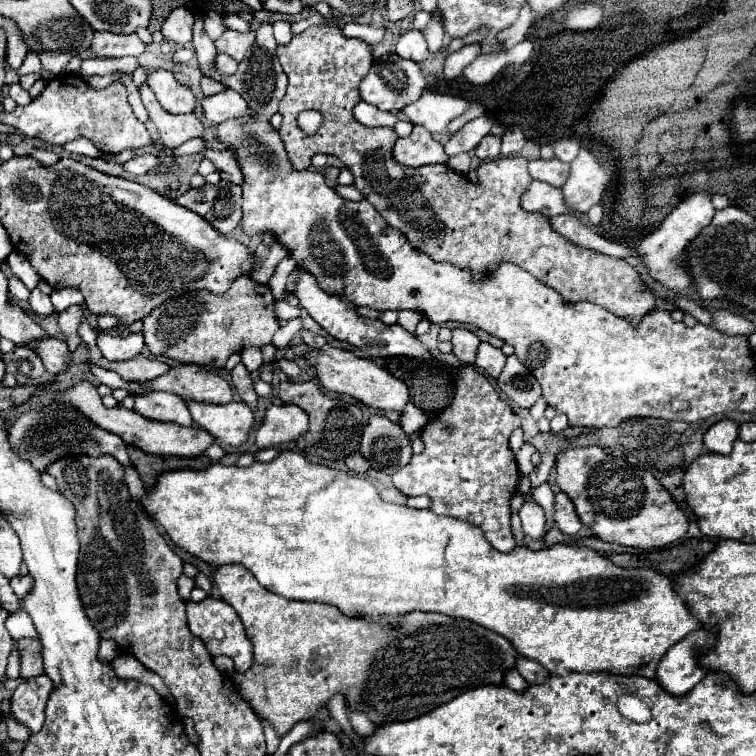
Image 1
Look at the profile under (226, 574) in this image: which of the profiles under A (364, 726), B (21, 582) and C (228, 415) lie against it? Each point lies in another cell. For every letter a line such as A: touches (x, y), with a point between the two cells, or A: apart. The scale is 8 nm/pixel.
A: touches (364, 714)
B: apart
C: apart

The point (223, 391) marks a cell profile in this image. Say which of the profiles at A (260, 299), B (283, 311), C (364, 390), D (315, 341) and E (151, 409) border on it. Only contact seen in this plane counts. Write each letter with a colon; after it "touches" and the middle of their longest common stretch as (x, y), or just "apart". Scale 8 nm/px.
A: touches (203, 366)
B: apart
C: apart
D: apart
E: touches (168, 392)

